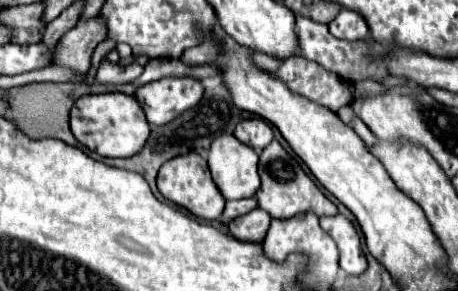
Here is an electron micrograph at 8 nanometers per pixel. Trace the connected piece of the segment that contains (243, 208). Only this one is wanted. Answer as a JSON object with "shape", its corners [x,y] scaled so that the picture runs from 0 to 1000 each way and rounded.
{"shape":[[[533,680],[533,687],[511,687],[511,694],[493,694],[493,722],[489,722],[489,749],[507,756],[520,749],[528,735],[541,735],[546,722],[555,722],[563,708],[559,680]]]}

